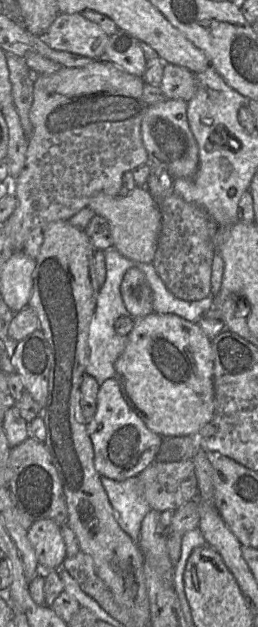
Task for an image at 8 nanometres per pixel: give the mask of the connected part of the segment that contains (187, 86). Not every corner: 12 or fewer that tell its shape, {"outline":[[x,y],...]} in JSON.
{"outline":[[165,63],[160,89],[167,100],[189,102],[195,74]]}

